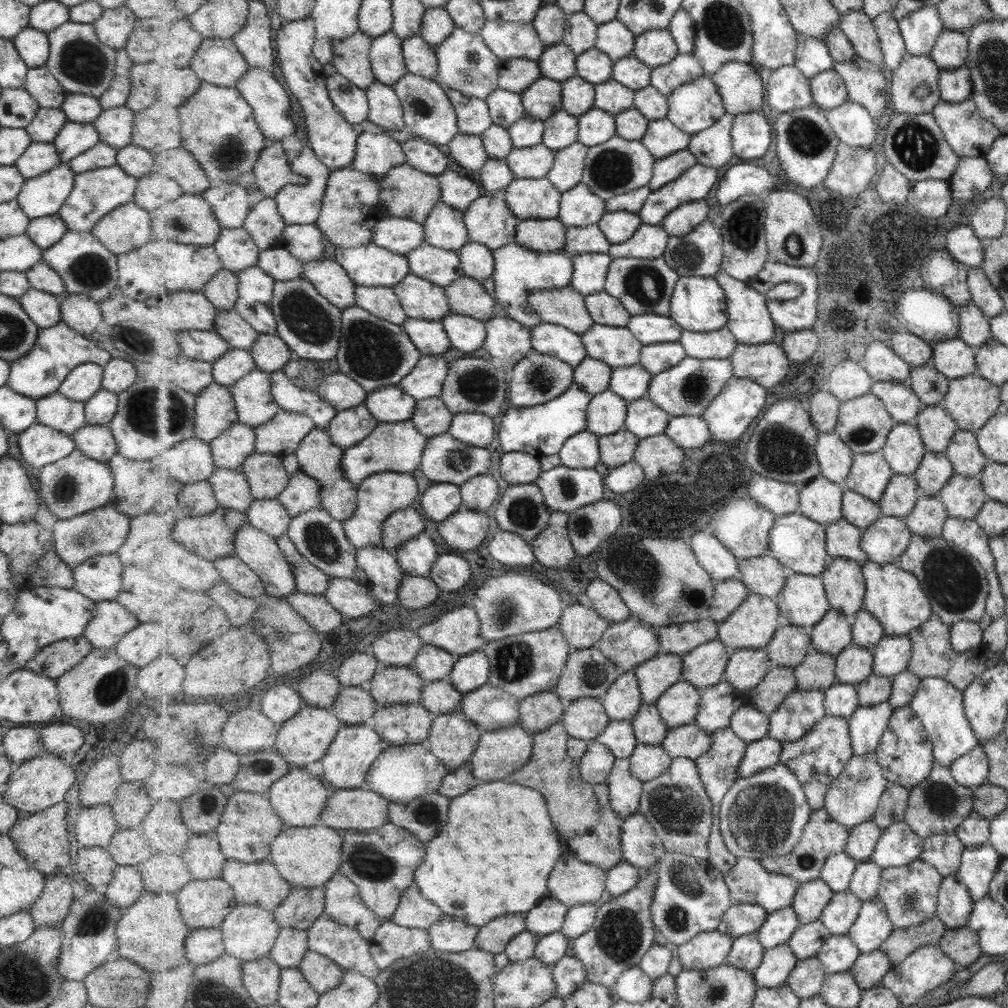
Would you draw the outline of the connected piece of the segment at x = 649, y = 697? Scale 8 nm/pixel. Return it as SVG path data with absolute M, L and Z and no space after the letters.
M660 653L634 668L640 681L642 699L647 705L656 704L676 682L684 678L684 659L673 653Z

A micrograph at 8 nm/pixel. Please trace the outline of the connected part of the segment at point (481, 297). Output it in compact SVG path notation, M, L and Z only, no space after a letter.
M463 275L456 282L445 287L449 306L455 313L477 317L488 321L500 314L499 305L481 283L470 276Z

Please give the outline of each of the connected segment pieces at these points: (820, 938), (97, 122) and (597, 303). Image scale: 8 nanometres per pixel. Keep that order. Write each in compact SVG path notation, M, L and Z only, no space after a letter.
M819 919L809 924L801 924L787 943L799 960L811 959L819 955L825 942L832 935L825 923Z
M125 105L102 110L92 122L101 143L119 149L132 144L134 112Z
M606 291L588 296L586 306L597 324L627 327L633 315L625 309L621 300Z

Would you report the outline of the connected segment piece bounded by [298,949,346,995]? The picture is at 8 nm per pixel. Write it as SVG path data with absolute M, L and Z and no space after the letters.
M311 949L298 967L320 995L340 986L346 973L340 964Z

